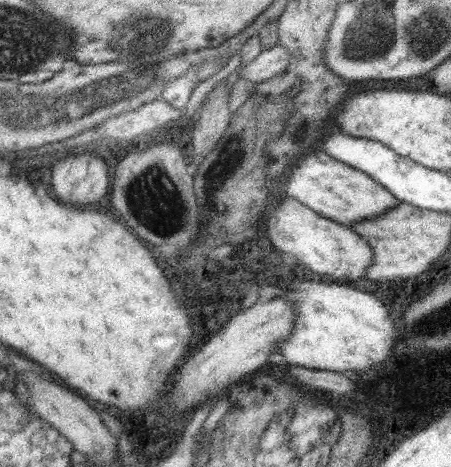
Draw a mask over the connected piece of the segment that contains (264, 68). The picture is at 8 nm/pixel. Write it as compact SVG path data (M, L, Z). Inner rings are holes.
M276 43L272 48L262 48L254 59L240 68L238 78L259 83L286 70L286 65L293 64L293 60L292 54Z

